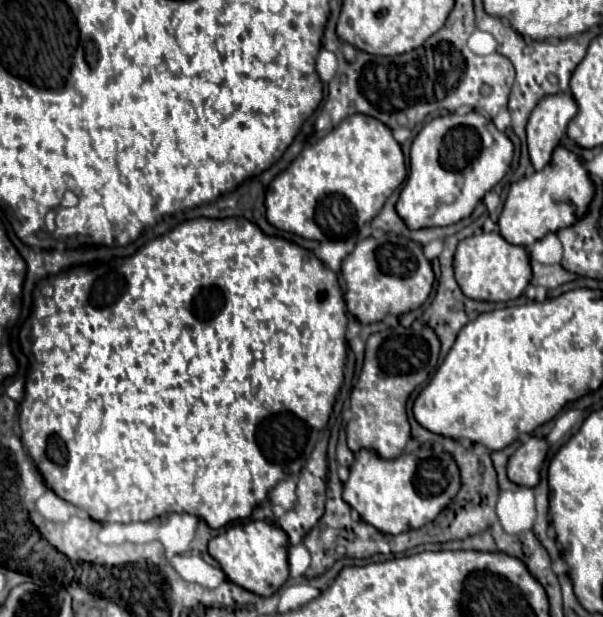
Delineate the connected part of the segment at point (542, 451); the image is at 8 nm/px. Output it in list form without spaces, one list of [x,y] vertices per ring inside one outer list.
[[[531,437],[523,443],[511,457],[507,467],[507,477],[511,483],[521,487],[535,487],[539,483],[541,463],[547,455],[547,443],[541,437]]]

